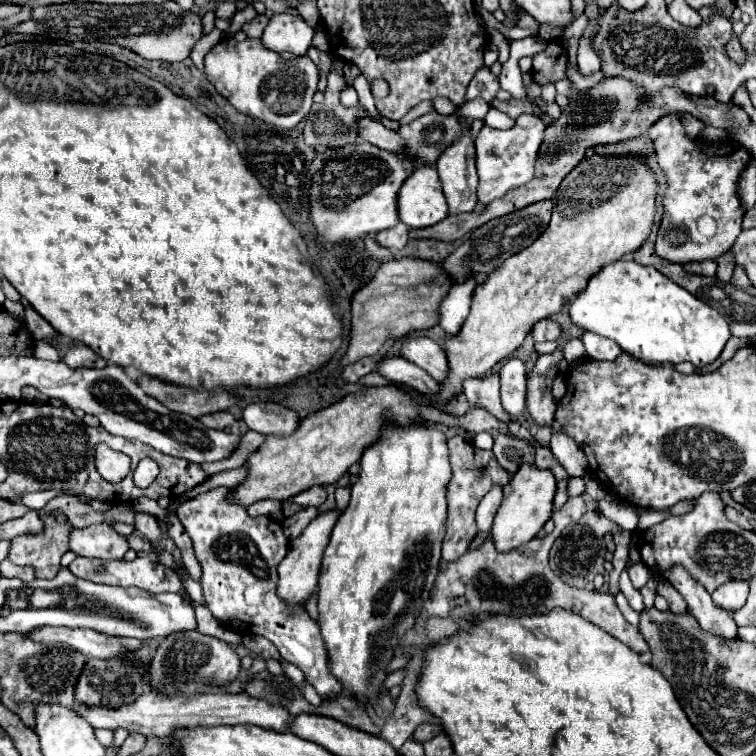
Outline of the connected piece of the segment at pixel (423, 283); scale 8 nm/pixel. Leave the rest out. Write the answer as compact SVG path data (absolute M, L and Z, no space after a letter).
M416 258L384 262L376 270L376 276L350 300L350 342L340 366L344 368L364 356L374 356L386 340L400 340L408 332L432 328L438 320L438 304L442 302L450 286L452 282L448 280L448 274L434 262Z

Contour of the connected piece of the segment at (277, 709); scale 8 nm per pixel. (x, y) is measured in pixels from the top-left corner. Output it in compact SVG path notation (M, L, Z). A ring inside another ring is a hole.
M146 692L142 696L138 696L138 700L134 700L132 704L122 704L120 708L88 708L86 704L80 704L78 700L74 702L72 710L78 716L84 716L84 720L88 720L88 724L92 724L92 728L108 728L108 730L118 730L124 728L128 732L140 732L144 736L168 736L174 730L180 728L200 728L200 726L222 726L222 724L256 724L268 730L276 730L276 732L286 732L288 724L290 724L290 714L286 708L282 706L272 706L264 700L252 698L248 694L228 694L228 692L206 692L202 696L162 696L160 692Z

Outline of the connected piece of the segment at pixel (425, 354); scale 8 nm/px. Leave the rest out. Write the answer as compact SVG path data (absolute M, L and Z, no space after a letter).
M406 336L400 344L400 352L406 360L426 370L434 380L442 382L448 374L448 362L444 350L426 336Z

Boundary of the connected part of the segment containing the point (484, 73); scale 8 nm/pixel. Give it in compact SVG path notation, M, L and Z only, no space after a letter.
M482 66L470 86L468 86L468 92L466 92L466 100L474 100L476 96L482 96L486 102L492 102L492 98L496 98L496 92L500 90L500 84L498 84L498 78L488 70L488 66Z

